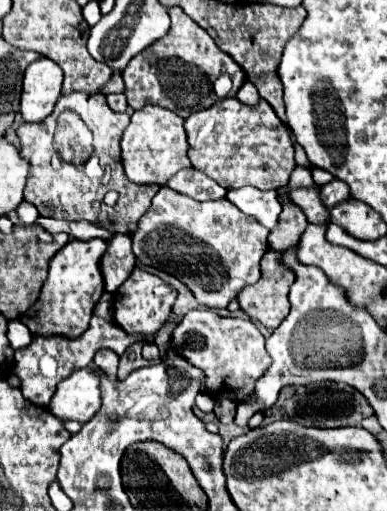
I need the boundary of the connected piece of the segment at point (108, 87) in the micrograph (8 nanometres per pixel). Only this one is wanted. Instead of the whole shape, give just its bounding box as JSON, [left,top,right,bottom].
[103,72,125,94]

